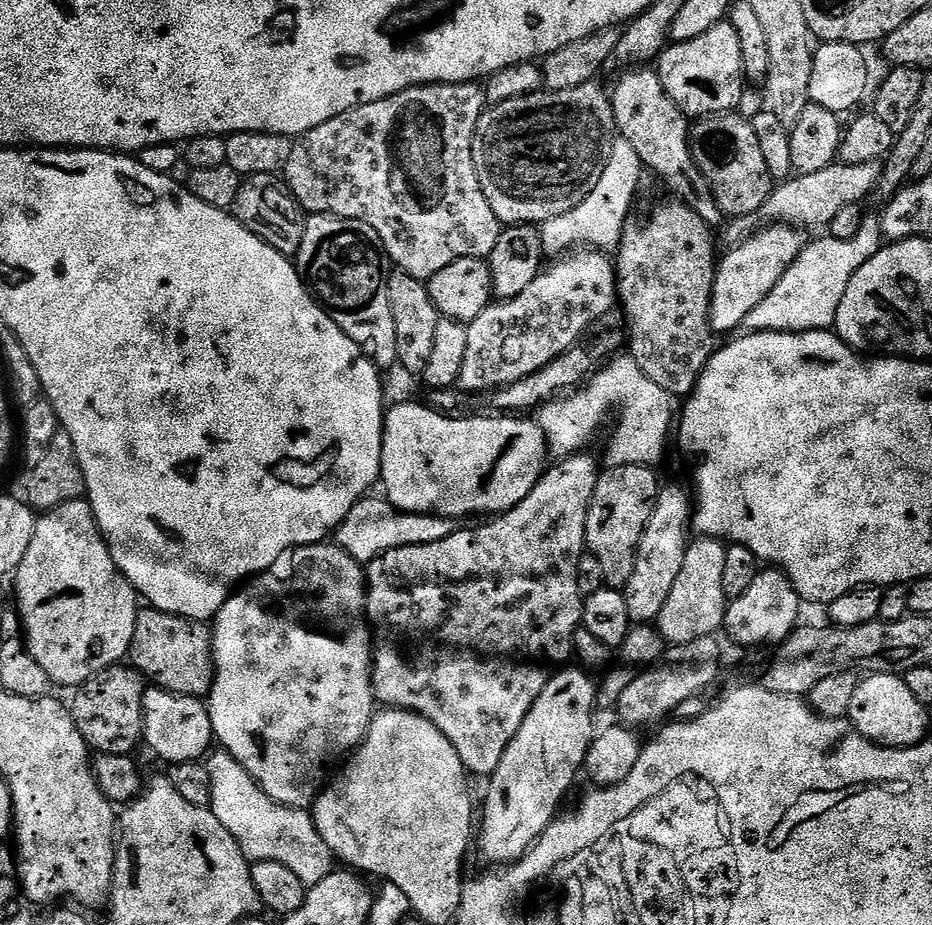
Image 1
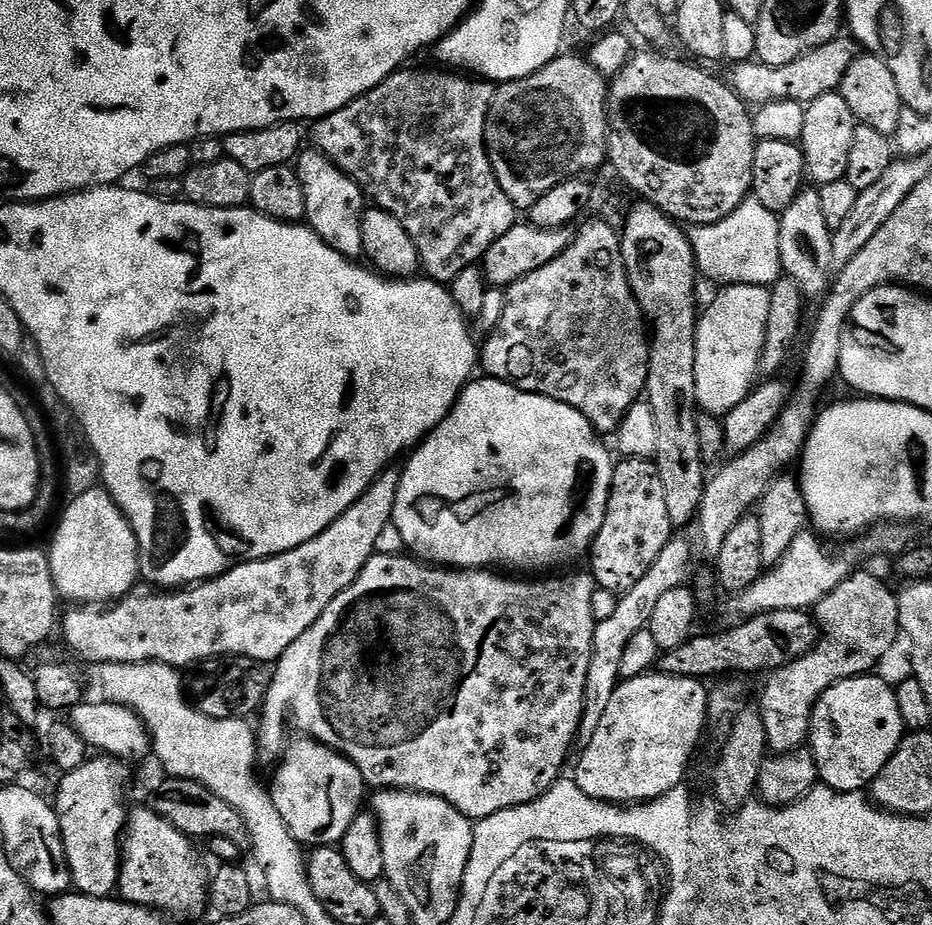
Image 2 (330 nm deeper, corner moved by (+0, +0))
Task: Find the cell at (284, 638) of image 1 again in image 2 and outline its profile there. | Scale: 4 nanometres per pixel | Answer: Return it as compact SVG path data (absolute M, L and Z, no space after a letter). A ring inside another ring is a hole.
M299 739L287 745L279 761L280 769L277 770L272 784L270 783L272 801L274 806L278 806L278 814L282 814L290 834L294 834L301 846L323 848L339 845L346 830L350 830L350 822L354 822L354 818L362 811L363 804L360 803L364 800L364 792L366 793L364 775L361 774L360 768L354 766L354 762L347 760L341 752L336 752L314 739Z

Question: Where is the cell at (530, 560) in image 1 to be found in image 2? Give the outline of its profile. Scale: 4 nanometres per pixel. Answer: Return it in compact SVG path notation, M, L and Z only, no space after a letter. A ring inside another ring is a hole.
M377 554L372 556L370 562L366 562L362 574L358 574L356 581L346 590L342 590L342 594L338 594L338 598L334 598L334 602L330 602L330 606L326 606L326 610L318 618L318 622L314 622L314 626L310 626L310 630L306 630L306 634L302 634L302 638L298 638L298 642L294 642L294 646L287 648L280 655L279 660L275 661L272 681L264 699L264 707L258 716L258 719L260 719L260 728L258 724L259 759L261 761L273 760L273 762L276 762L283 757L286 751L284 720L288 720L292 716L293 722L304 731L301 733L305 737L317 740L318 743L325 744L325 746L333 748L336 752L341 752L347 760L354 762L354 766L358 766L361 774L364 775L365 785L369 789L421 792L422 794L437 796L453 804L460 813L473 822L482 818L490 818L490 814L498 814L498 810L510 810L514 806L522 806L526 802L534 802L542 794L546 794L557 780L561 779L563 772L560 771L563 770L564 763L567 762L568 755L572 752L572 743L577 743L580 735L580 723L582 722L582 714L584 713L586 678L590 670L594 630L598 623L594 618L594 610L590 610L590 598L594 598L594 590L598 587L596 579L587 571L572 572L569 576L556 575L560 574L549 575L552 576L549 580L540 580L544 578L516 578L520 580L511 580L508 577L511 575L501 574L496 570L453 570L443 566L433 566L427 562L421 562L408 554L401 554L399 556L382 556Z

